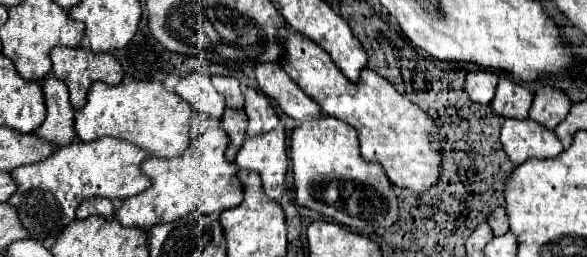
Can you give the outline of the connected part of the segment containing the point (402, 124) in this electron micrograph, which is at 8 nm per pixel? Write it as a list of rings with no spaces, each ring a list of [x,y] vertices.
[[[280,29],[278,37],[286,51],[282,61],[284,71],[300,85],[300,89],[304,89],[308,97],[320,105],[326,115],[342,119],[358,131],[362,155],[366,159],[380,161],[396,187],[426,193],[438,183],[442,175],[440,135],[436,123],[424,109],[400,95],[390,81],[370,69],[362,71],[358,85],[344,79],[342,71],[332,63],[328,53],[294,29]]]

